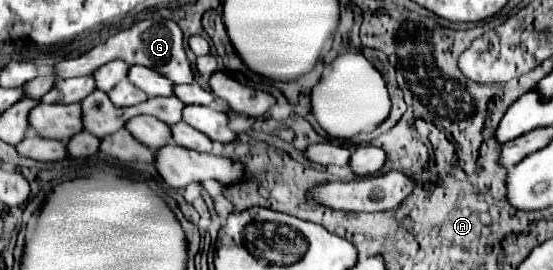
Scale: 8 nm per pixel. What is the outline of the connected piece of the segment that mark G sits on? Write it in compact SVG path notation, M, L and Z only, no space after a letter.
M154 16L150 20L142 20L138 24L134 24L132 28L118 32L116 36L108 38L104 44L88 50L86 54L74 58L74 60L64 60L60 64L54 66L52 74L58 78L66 78L66 76L84 76L86 72L94 74L102 64L112 62L112 60L124 60L130 66L132 64L140 64L140 66L148 66L152 70L156 70L158 74L166 76L168 80L176 82L176 84L190 84L194 80L194 72L190 68L190 62L186 58L186 50L184 50L184 42L182 42L182 32L178 28L176 22L172 20L162 20L160 16Z

